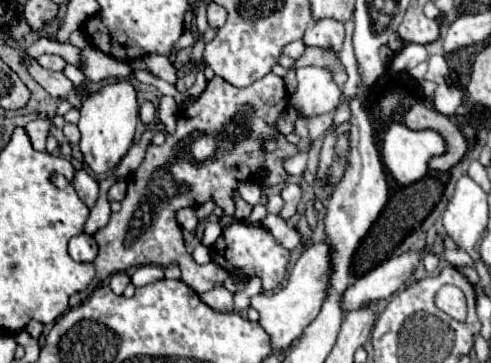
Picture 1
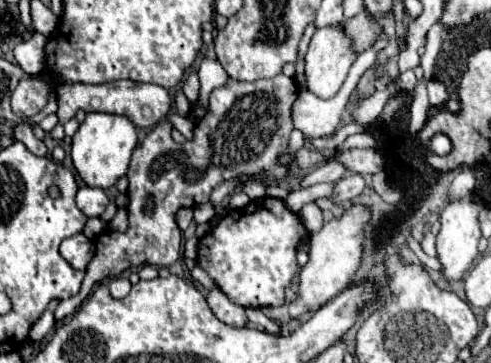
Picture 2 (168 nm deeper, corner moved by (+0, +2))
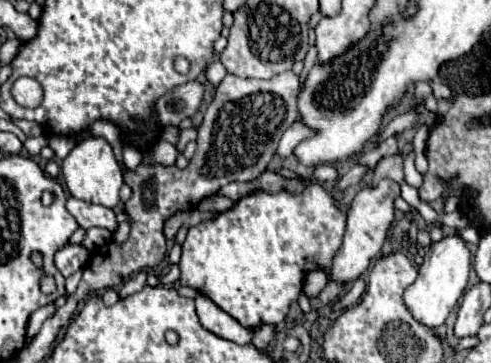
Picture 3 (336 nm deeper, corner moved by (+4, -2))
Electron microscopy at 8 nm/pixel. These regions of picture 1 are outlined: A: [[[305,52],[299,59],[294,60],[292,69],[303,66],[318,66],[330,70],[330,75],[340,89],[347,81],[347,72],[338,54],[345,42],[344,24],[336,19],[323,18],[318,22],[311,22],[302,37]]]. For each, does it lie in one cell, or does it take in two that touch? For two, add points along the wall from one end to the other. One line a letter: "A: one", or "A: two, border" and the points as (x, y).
A: two, border (306, 48), (308, 46), (317, 46), (329, 49), (337, 54)

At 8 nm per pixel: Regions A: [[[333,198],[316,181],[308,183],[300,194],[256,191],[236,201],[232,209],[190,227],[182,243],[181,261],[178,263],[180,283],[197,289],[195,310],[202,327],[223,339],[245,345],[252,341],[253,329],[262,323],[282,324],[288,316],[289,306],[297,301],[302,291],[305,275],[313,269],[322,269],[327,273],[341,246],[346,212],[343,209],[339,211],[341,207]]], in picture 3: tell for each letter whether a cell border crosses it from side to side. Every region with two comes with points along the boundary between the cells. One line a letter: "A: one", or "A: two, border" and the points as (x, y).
A: two, border (198, 293), (201, 292), (208, 296), (243, 325), (252, 329)

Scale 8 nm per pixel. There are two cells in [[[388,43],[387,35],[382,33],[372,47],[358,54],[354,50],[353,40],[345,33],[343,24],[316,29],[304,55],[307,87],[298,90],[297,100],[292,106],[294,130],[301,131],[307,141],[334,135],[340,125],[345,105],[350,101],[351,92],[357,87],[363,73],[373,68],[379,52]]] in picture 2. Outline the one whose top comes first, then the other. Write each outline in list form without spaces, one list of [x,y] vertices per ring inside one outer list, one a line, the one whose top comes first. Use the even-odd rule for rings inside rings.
[[[343,24],[316,29],[310,39],[306,55],[304,55],[306,90],[311,91],[311,94],[317,95],[320,99],[330,99],[341,89],[357,56],[358,52],[354,50],[354,42],[345,33]]]
[[[382,33],[381,36],[375,40],[372,47],[358,54],[357,60],[353,62],[352,67],[350,67],[349,74],[347,78],[345,78],[345,82],[343,82],[341,89],[330,99],[320,99],[320,97],[311,94],[311,91],[305,88],[302,90],[299,89],[297,100],[293,102],[292,106],[292,123],[294,130],[301,131],[307,141],[310,139],[317,139],[318,137],[324,138],[334,135],[340,125],[342,113],[346,108],[345,105],[350,101],[349,96],[351,96],[351,92],[357,87],[363,73],[369,68],[373,68],[379,52],[383,51],[388,43],[389,39],[387,39],[387,35]]]

